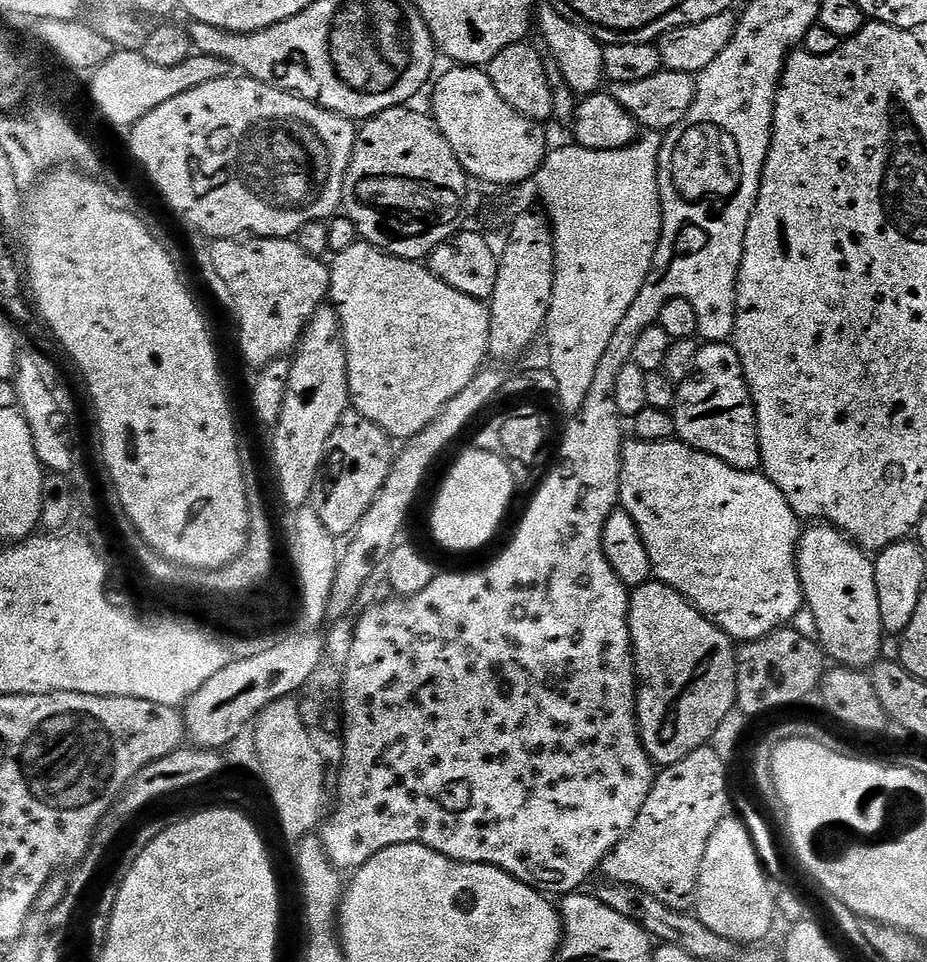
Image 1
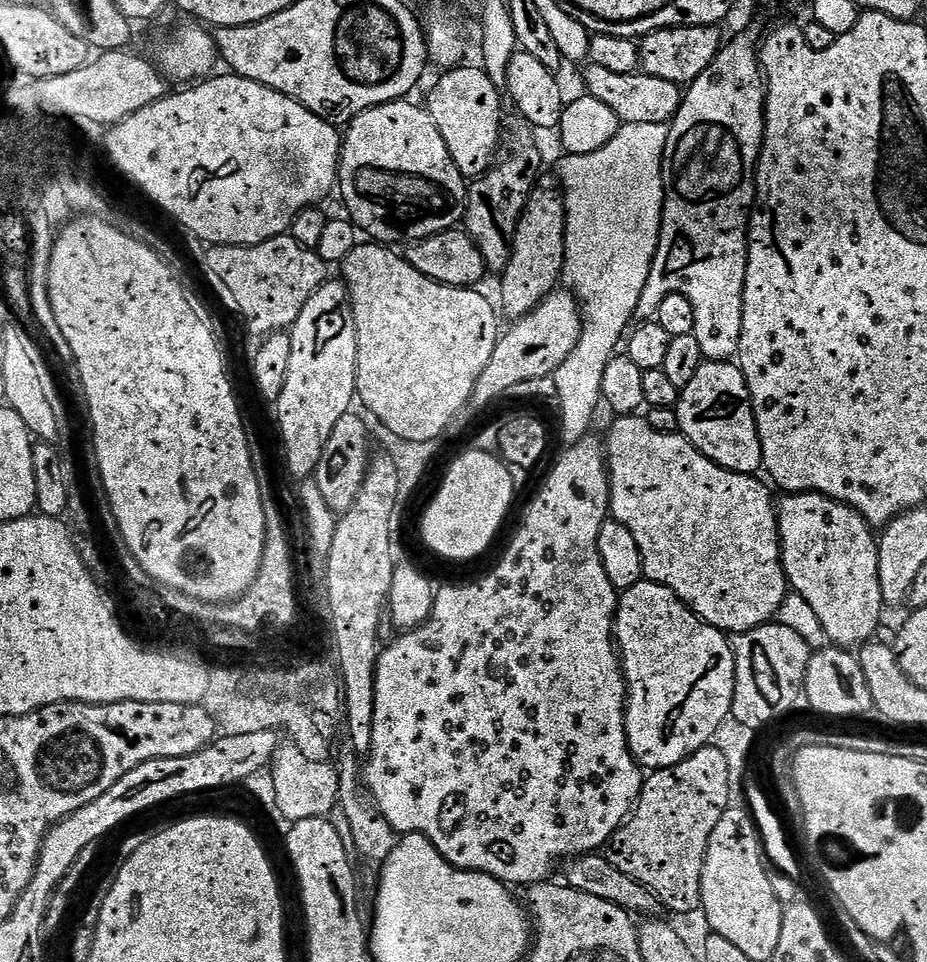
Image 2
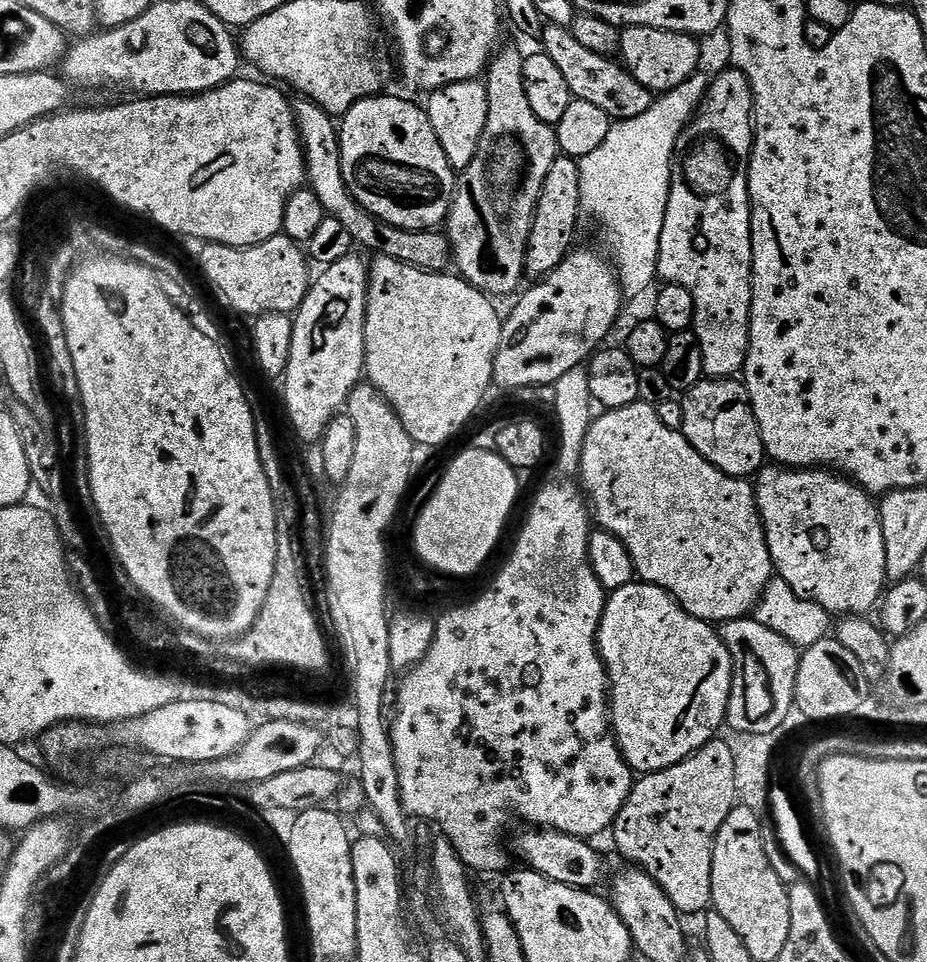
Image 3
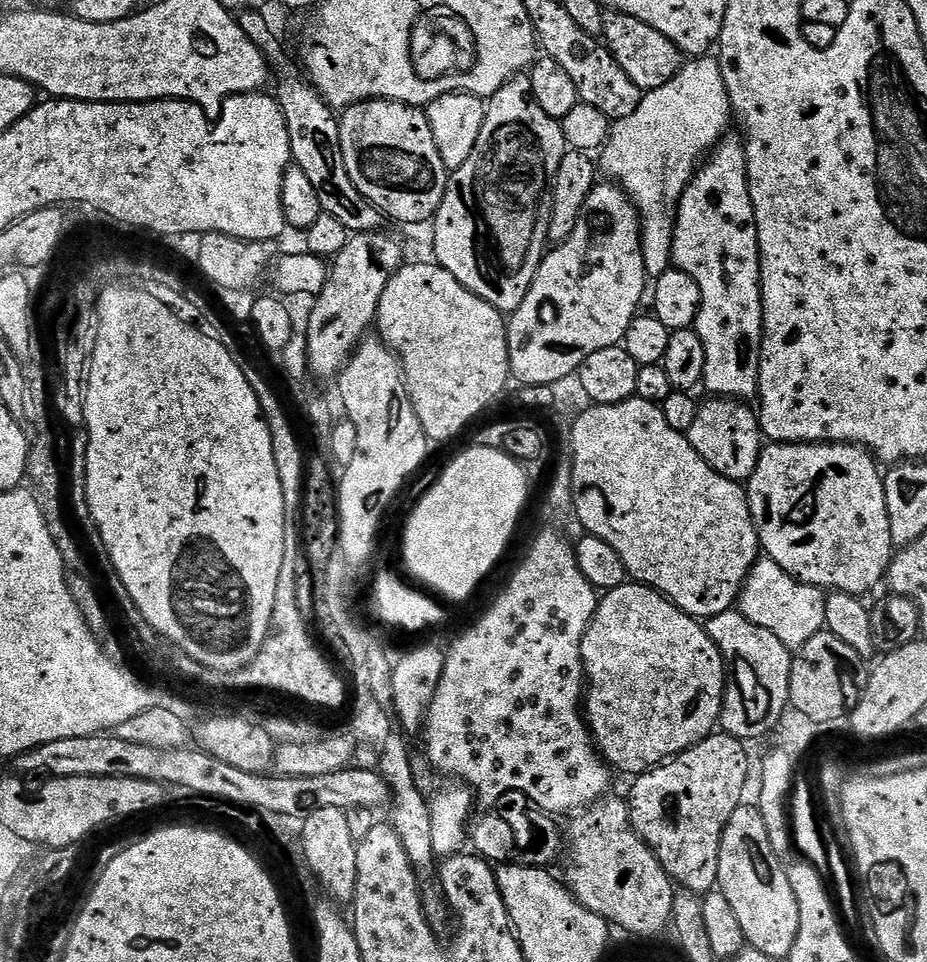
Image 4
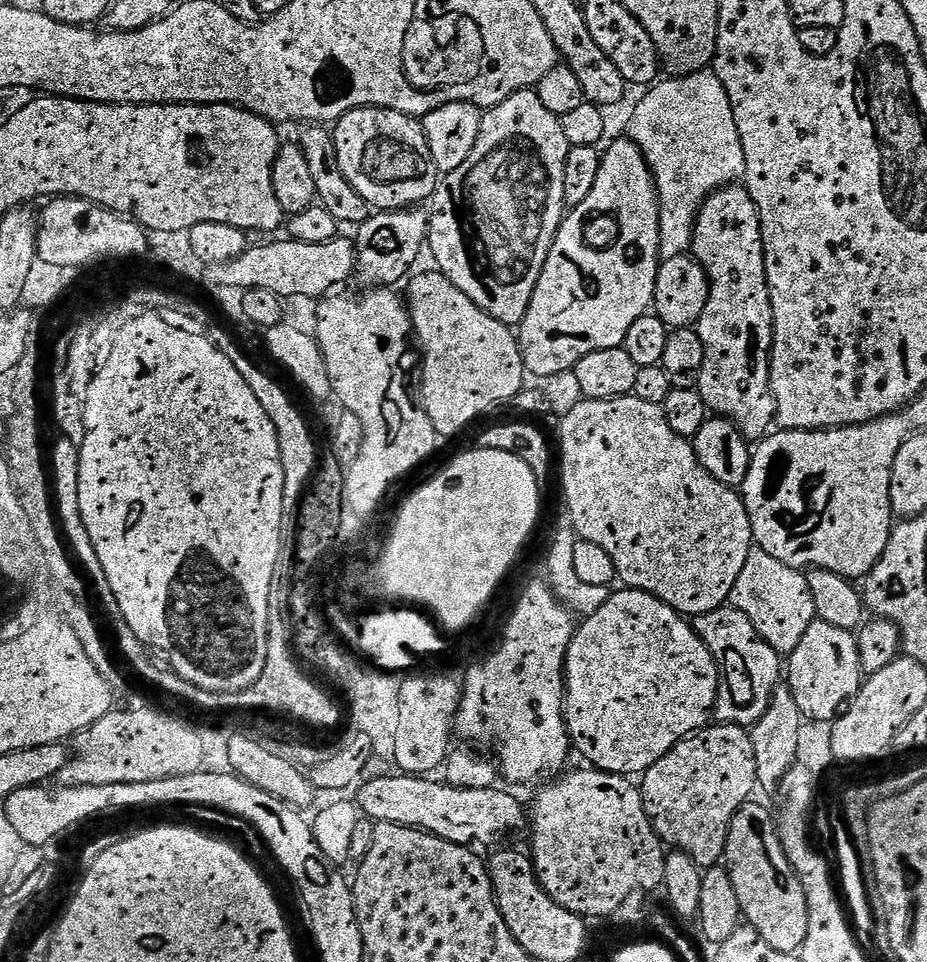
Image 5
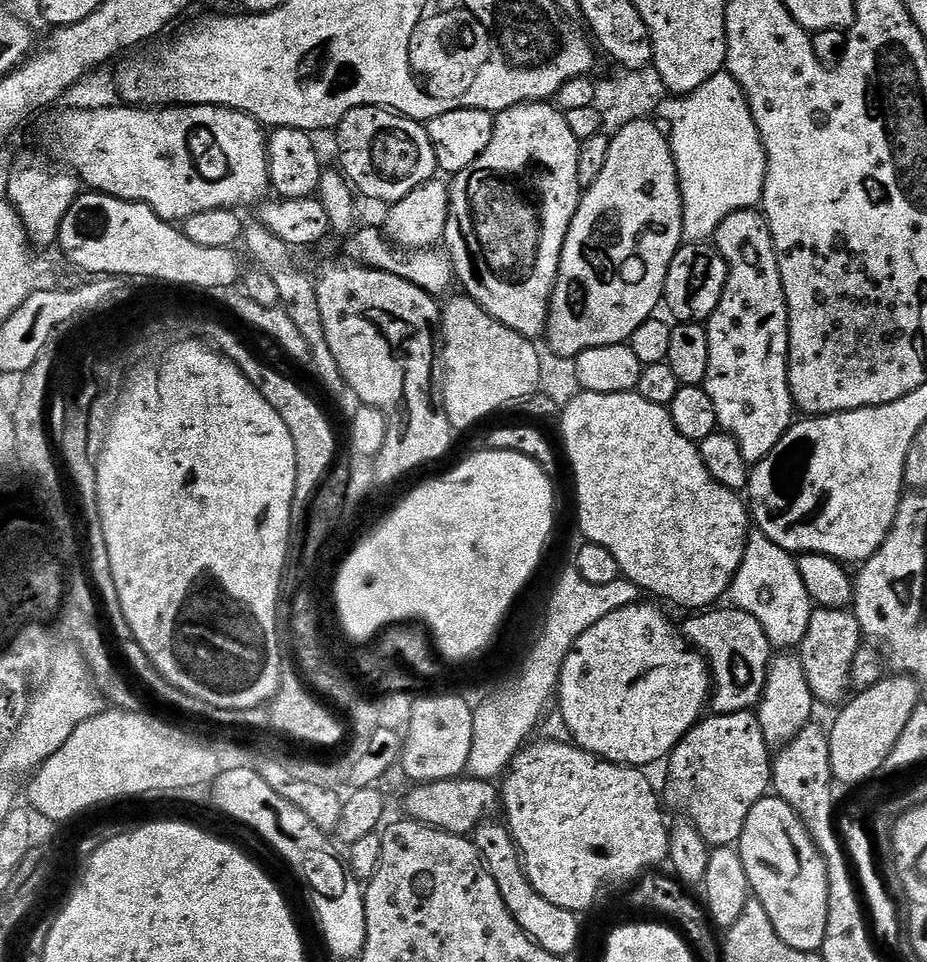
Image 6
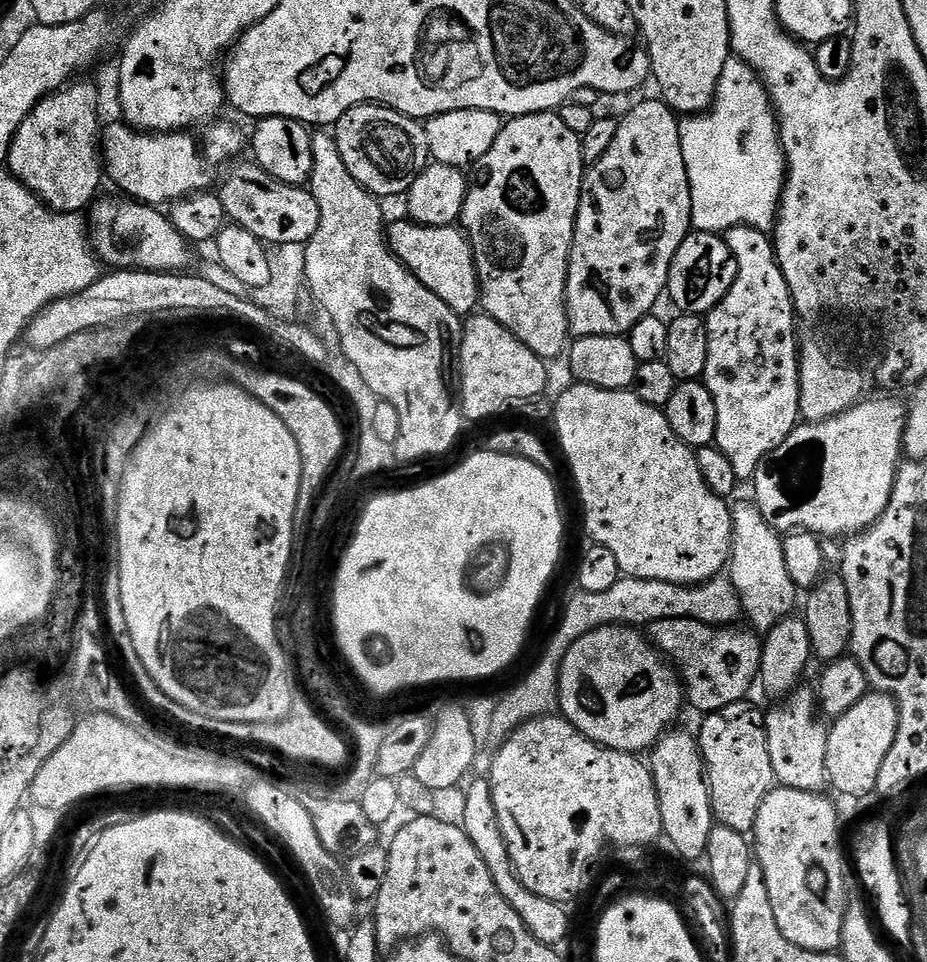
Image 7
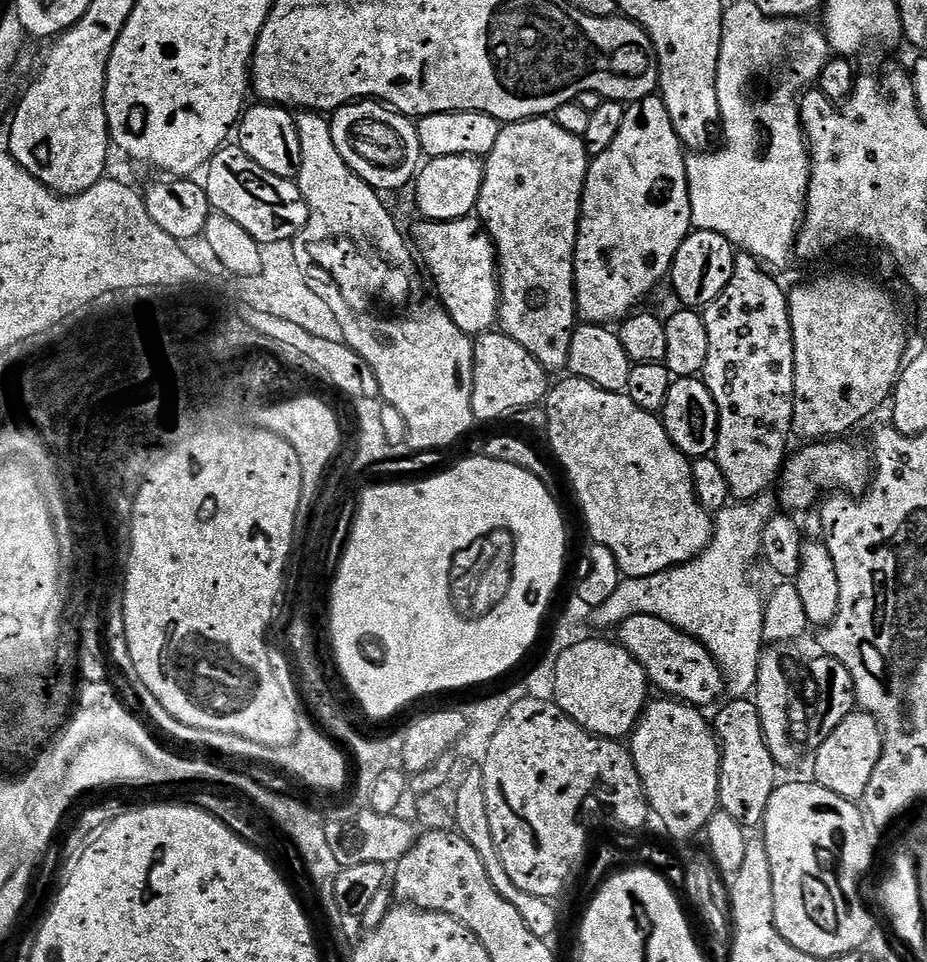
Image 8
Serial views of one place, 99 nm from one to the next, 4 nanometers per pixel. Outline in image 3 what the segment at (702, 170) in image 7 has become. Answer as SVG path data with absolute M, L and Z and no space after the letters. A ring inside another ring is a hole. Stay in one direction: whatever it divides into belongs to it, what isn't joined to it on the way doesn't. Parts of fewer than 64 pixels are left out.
M704 74L691 76L686 82L682 82L682 86L653 99L646 114L638 114L638 118L615 121L610 134L606 134L606 142L602 142L598 150L579 157L580 206L587 215L589 212L596 219L597 226L604 231L605 242L616 251L614 267L625 297L640 296L652 283L657 283L662 222L666 218L666 206L672 185L672 162L676 158L676 143L684 133L684 128L700 111L709 83L709 77L704 77Z

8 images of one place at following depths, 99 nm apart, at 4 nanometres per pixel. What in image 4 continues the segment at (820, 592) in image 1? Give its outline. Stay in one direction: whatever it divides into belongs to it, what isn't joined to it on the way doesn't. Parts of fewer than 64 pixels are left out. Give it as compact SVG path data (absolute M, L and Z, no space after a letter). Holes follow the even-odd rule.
M769 443L760 453L754 474L746 481L746 491L763 555L796 580L829 593L845 592L864 598L887 577L894 555L890 514L886 510L881 465L867 448L859 444Z

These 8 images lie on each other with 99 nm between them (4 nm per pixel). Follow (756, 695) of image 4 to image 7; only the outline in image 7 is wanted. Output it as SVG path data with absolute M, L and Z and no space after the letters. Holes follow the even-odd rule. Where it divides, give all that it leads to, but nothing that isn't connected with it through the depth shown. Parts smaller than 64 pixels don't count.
M666 618L646 628L652 647L678 673L687 703L692 703L700 714L711 714L741 703L752 684L754 688L757 683L762 640L759 635L748 632L743 632L740 626L703 624L686 618Z

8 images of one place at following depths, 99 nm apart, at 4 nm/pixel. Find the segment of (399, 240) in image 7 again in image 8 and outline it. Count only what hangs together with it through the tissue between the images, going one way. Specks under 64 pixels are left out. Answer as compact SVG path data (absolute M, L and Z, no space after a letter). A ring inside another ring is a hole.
M475 215L461 220L420 222L416 228L416 240L420 243L419 259L423 267L424 264L428 267L428 272L436 283L435 295L450 314L454 326L473 338L481 336L483 332L493 331L500 319L500 277L496 267L496 248L488 237L488 231L484 229L484 223Z

